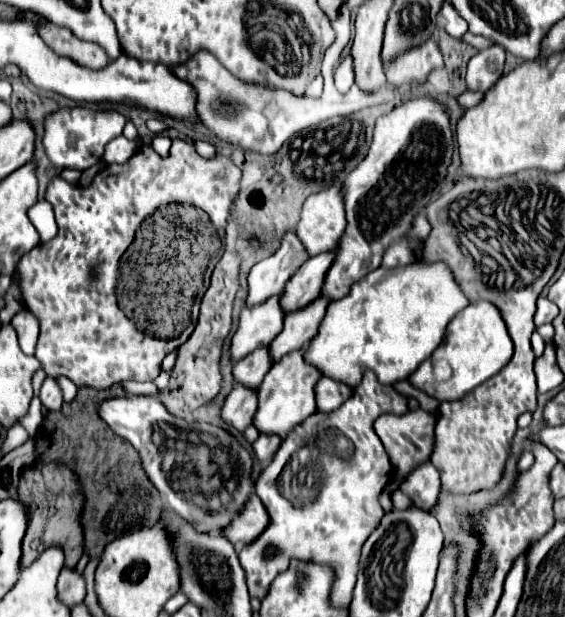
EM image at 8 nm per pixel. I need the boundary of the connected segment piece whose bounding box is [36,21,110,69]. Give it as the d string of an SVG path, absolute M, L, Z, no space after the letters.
M46 21L46 23L36 23L36 31L38 31L38 35L42 35L42 39L48 43L48 47L52 47L56 53L60 53L64 57L78 61L80 65L100 69L110 61L102 47L98 47L96 43L78 39L72 31L66 31L66 27L58 27L58 25Z

